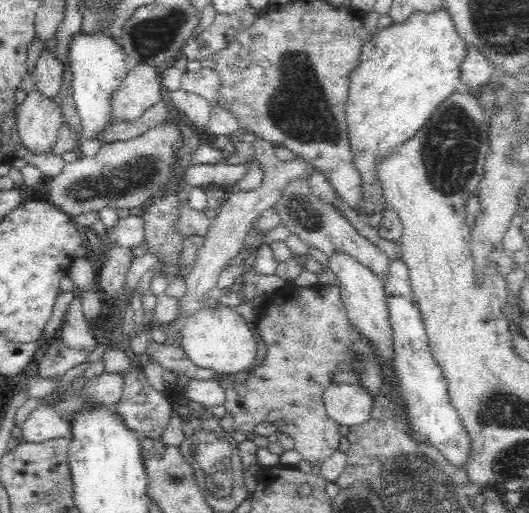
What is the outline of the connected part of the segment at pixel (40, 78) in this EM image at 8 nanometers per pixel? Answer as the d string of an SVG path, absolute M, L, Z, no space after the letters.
M47 48L47 52L37 60L37 68L32 75L36 91L53 100L60 94L64 70L64 62L54 58L54 52Z

